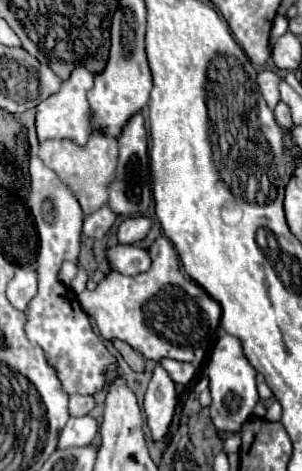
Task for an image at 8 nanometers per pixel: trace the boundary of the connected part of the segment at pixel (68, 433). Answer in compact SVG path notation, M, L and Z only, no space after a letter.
M82 416L82 418L70 418L64 426L64 430L60 432L60 440L58 440L58 450L60 448L78 448L78 446L88 446L94 436L96 436L96 420L90 416Z

